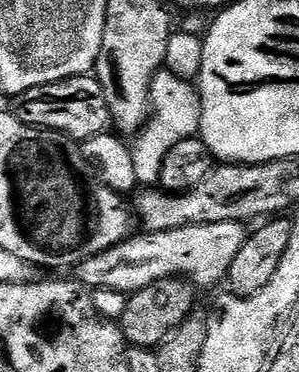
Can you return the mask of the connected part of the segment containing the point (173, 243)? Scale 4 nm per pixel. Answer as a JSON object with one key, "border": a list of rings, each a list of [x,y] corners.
{"border":[[[227,221],[226,223],[187,225],[178,227],[174,231],[158,231],[157,233],[144,231],[141,234],[141,237],[133,235],[123,244],[110,247],[110,251],[102,251],[75,266],[75,280],[92,291],[109,289],[110,291],[122,291],[129,295],[142,291],[146,287],[150,287],[150,283],[158,283],[167,277],[178,277],[191,281],[193,286],[200,291],[212,289],[219,281],[220,284],[227,282],[230,263],[234,263],[238,251],[242,251],[242,243],[246,243],[249,230],[246,228],[245,222]]]}

